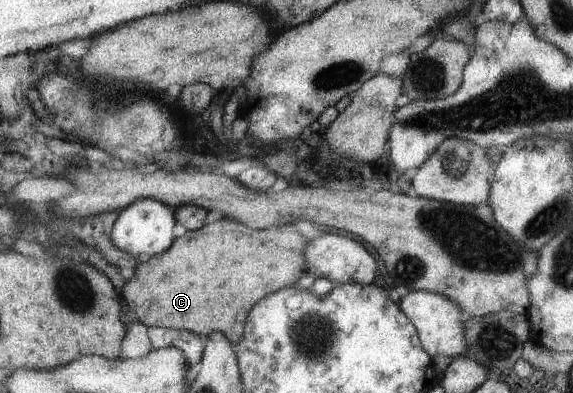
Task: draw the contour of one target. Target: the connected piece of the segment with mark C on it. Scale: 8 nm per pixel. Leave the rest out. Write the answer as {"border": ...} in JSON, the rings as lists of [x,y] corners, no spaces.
{"border":[[[229,217],[203,225],[201,230],[186,231],[163,253],[141,258],[136,264],[137,276],[123,287],[126,324],[132,327],[135,321],[139,321],[146,328],[183,328],[202,338],[219,331],[234,345],[244,333],[244,322],[253,304],[283,286],[289,287],[289,284],[293,284],[305,272],[304,248],[307,242],[292,225],[257,230],[245,228]]]}

